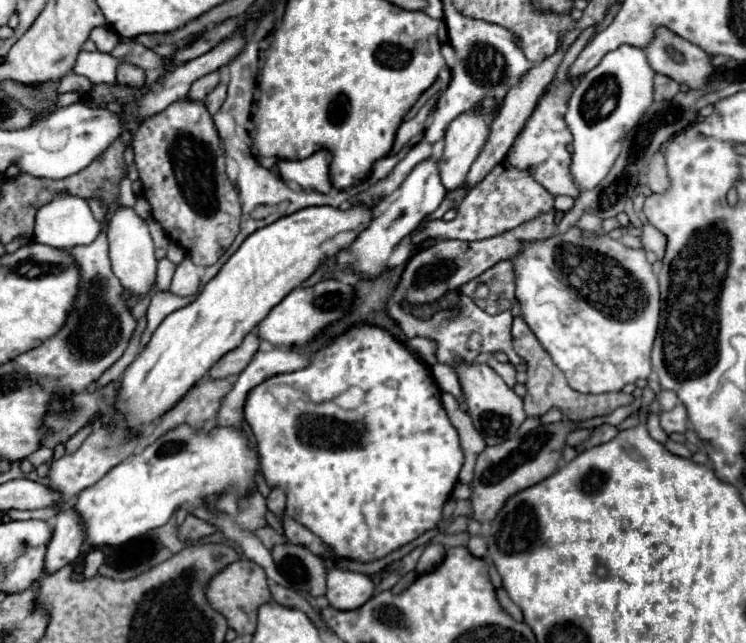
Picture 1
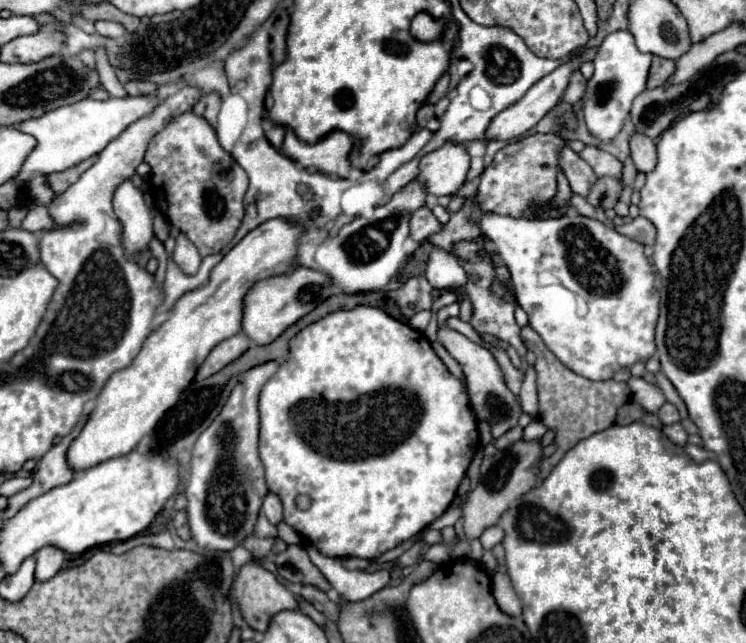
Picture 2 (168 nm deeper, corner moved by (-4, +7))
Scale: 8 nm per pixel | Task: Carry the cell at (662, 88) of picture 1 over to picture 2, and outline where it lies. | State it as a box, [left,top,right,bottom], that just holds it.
[648,56,674,88]

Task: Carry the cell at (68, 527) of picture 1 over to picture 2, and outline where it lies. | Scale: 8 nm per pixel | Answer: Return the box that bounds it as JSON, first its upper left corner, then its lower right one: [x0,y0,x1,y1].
[34,546,66,582]

